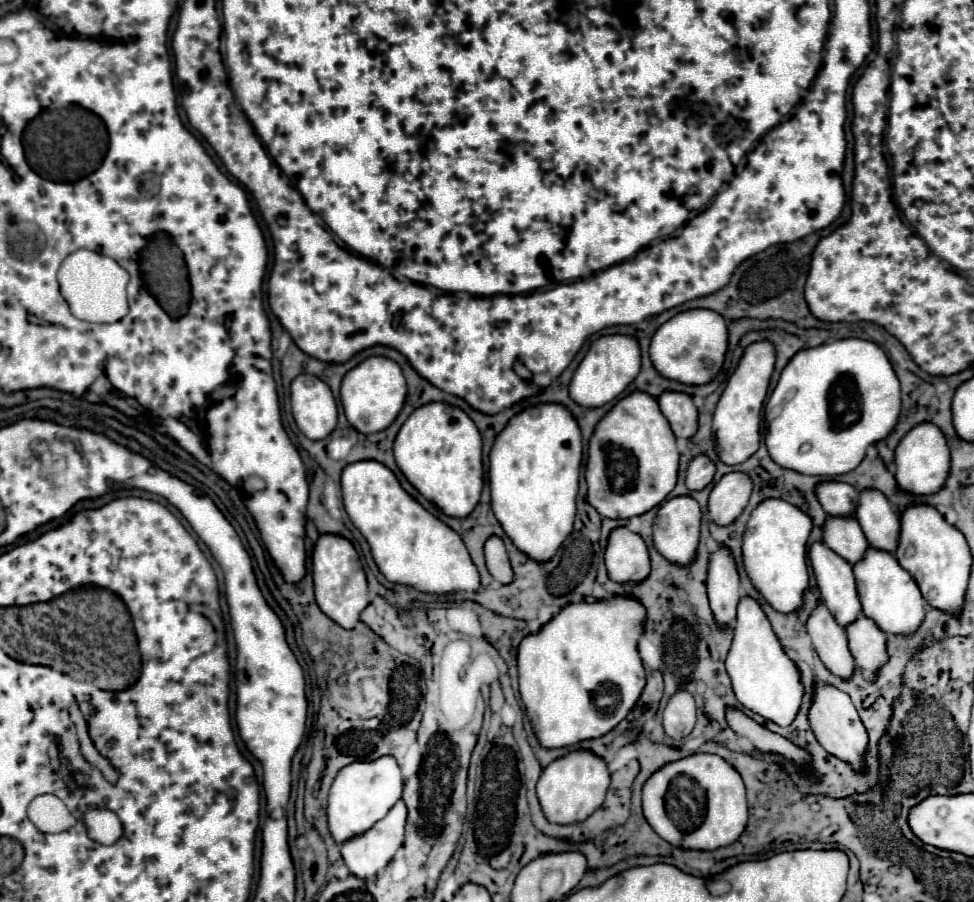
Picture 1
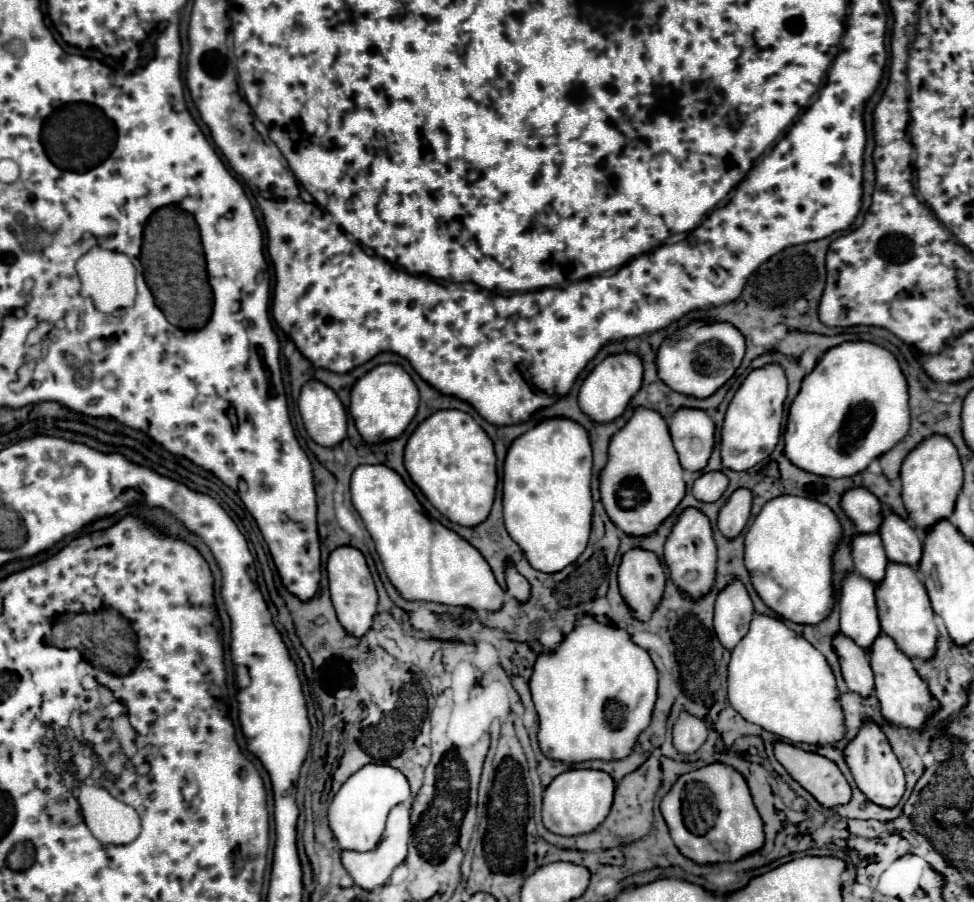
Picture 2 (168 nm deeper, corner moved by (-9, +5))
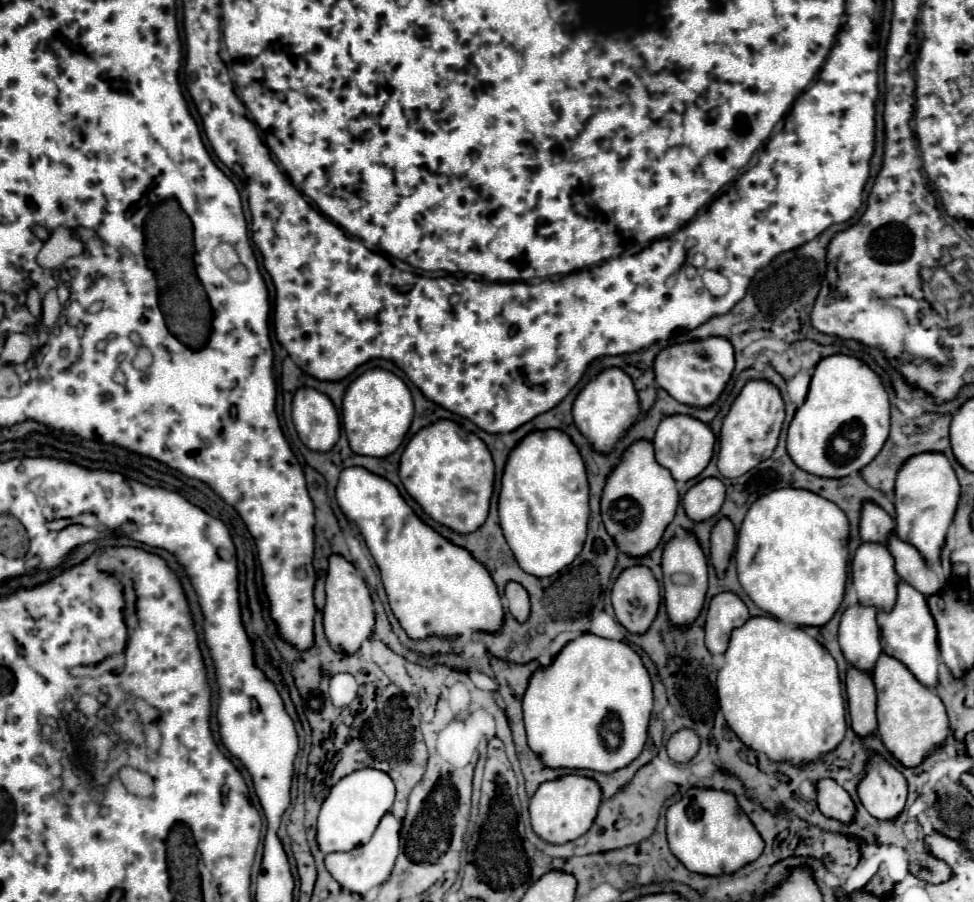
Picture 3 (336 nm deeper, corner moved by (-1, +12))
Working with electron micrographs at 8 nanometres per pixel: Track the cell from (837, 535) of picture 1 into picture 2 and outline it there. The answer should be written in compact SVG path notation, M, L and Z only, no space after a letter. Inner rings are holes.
M856 534L850 546L852 546L852 560L854 560L856 572L860 572L872 582L880 582L884 578L884 568L888 564L880 536Z

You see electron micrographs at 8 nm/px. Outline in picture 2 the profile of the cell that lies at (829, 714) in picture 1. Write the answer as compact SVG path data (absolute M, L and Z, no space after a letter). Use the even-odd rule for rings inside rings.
M864 720L858 734L852 738L852 742L846 744L844 748L844 760L858 784L858 788L868 796L868 800L880 804L880 806L896 806L898 800L904 794L904 772L898 764L898 758L894 756L886 734L880 730L880 726L872 720Z

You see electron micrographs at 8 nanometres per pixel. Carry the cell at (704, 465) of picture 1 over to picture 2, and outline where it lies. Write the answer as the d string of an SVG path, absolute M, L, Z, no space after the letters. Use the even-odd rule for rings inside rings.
M706 472L694 482L692 494L702 502L714 502L722 496L726 486L728 486L728 478L722 472Z

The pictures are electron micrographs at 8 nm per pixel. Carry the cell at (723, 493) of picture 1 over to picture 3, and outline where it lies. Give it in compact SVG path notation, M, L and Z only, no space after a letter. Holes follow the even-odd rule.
M720 519L716 527L712 529L712 547L710 547L710 561L718 577L724 577L734 545L736 545L736 531L734 531L732 521Z

